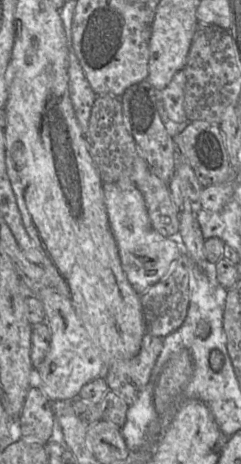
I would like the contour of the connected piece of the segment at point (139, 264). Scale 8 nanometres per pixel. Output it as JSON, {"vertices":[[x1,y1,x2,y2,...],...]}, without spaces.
{"vertices":[[129,178,103,183,108,222,117,244,122,269,137,294,163,279,172,269,184,249,174,240,161,235,151,226,141,192]]}

